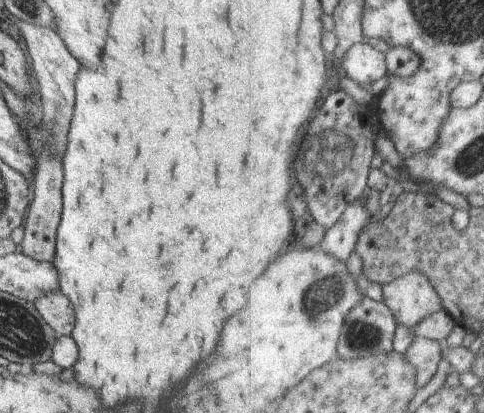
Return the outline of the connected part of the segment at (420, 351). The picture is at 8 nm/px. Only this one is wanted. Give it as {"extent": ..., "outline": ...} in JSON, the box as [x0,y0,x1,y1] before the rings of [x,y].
{"extent":[406,335,444,389],"outline":[[[416,335],[406,350],[406,355],[418,371],[417,389],[424,388],[436,376],[438,366],[444,357],[441,343]]]}

